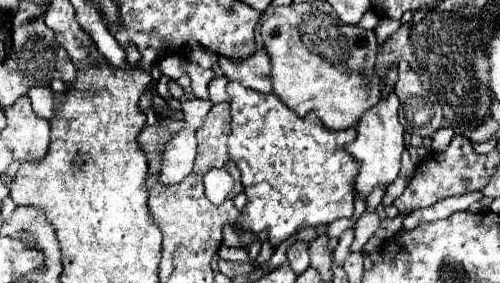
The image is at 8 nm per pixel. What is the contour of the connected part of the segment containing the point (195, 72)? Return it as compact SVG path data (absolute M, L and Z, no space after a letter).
M186 63L186 75L192 79L192 95L198 99L210 99L208 83L210 83L210 79L214 79L212 69L202 69L194 63Z

